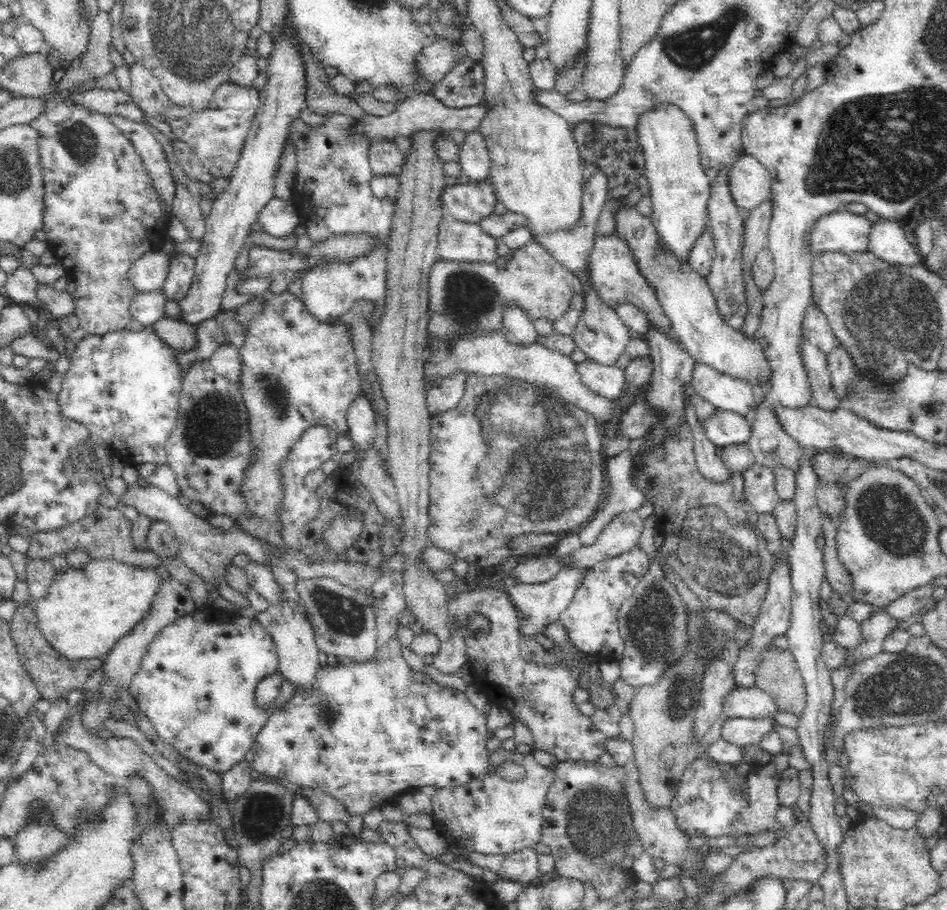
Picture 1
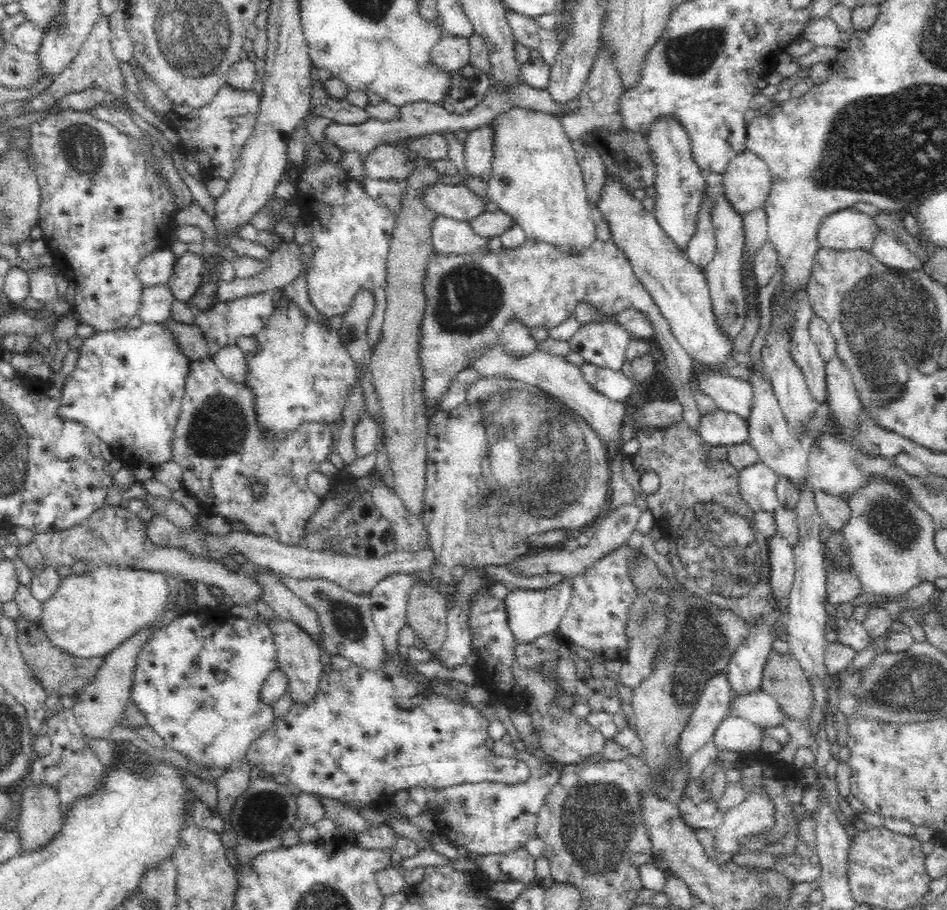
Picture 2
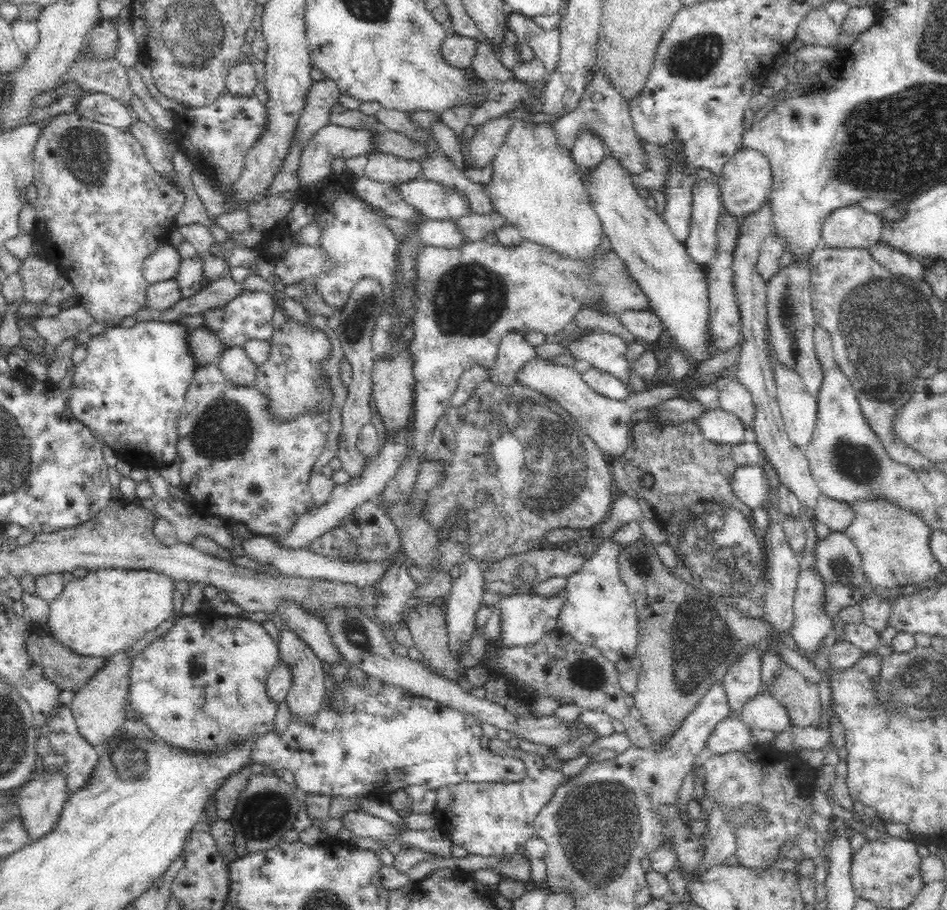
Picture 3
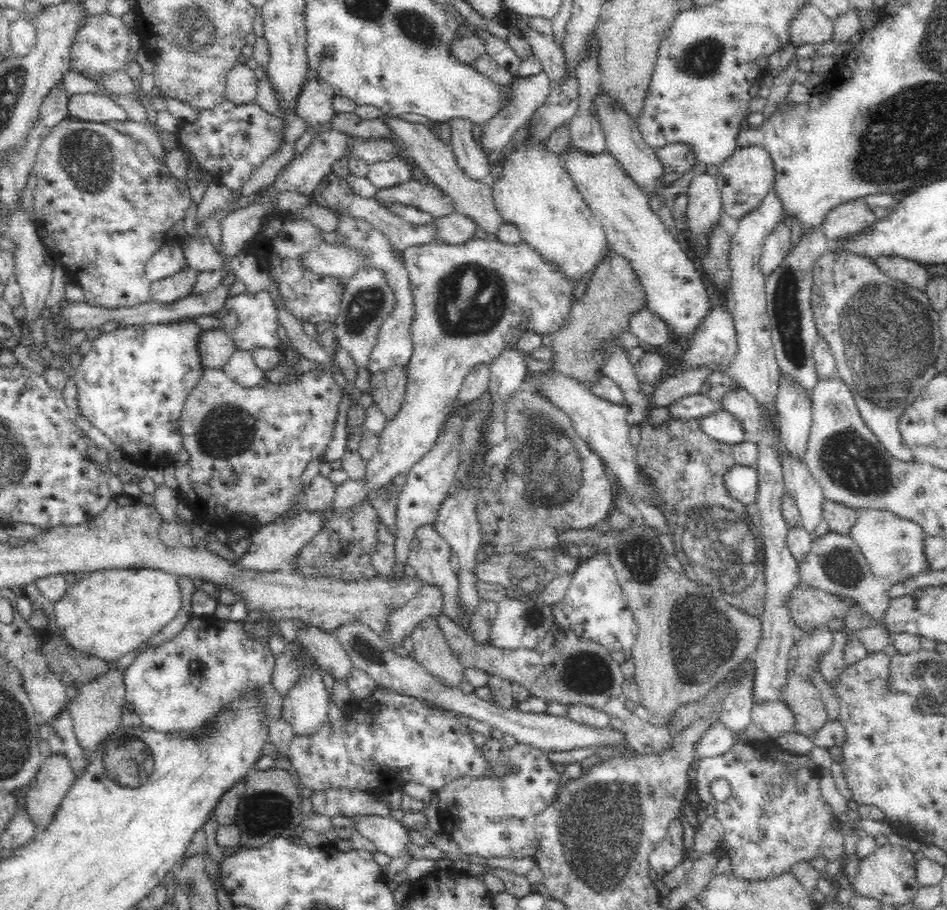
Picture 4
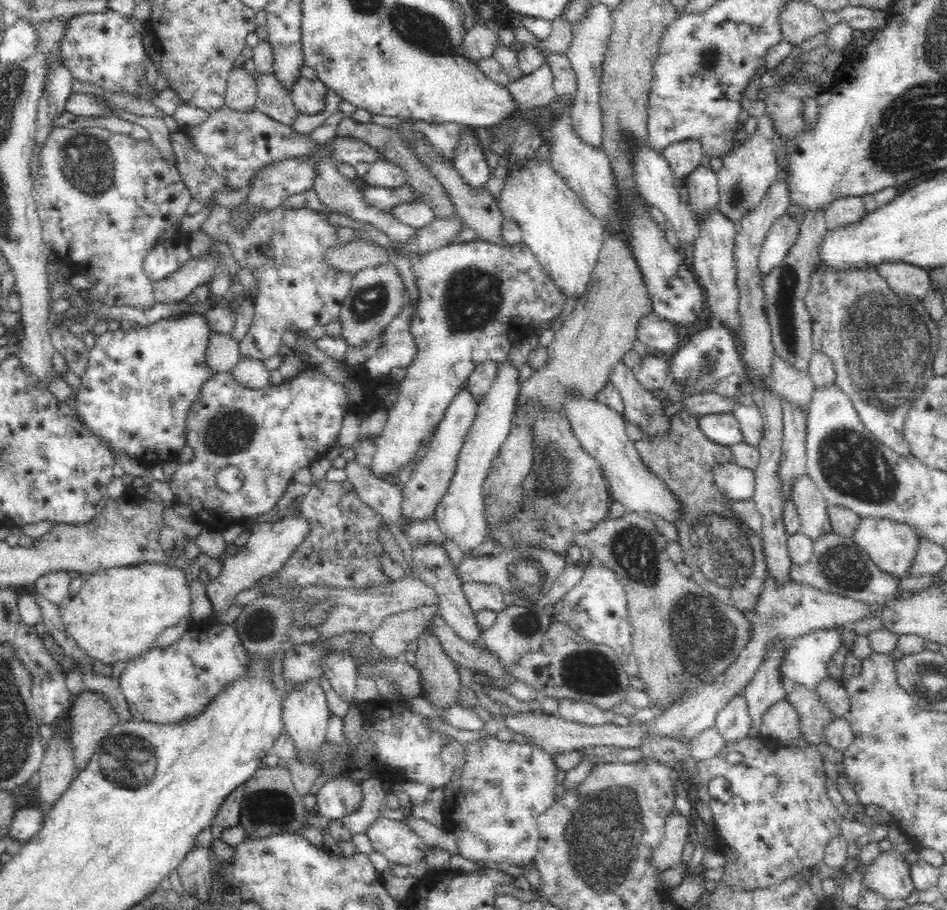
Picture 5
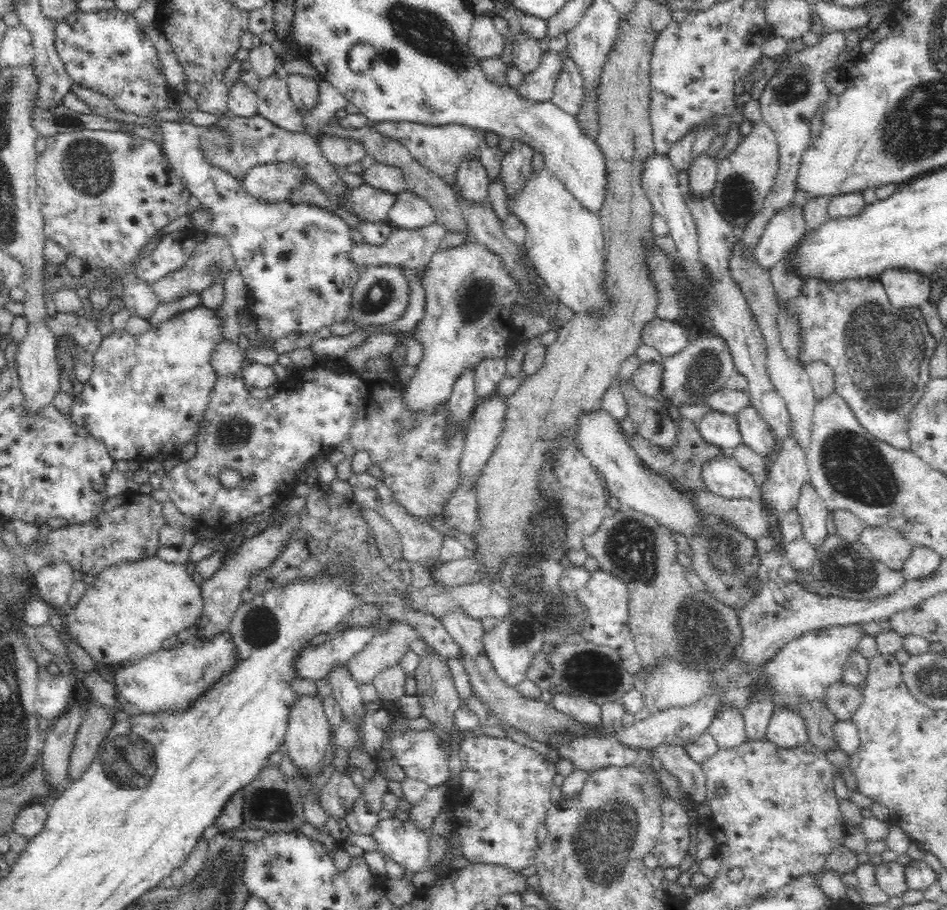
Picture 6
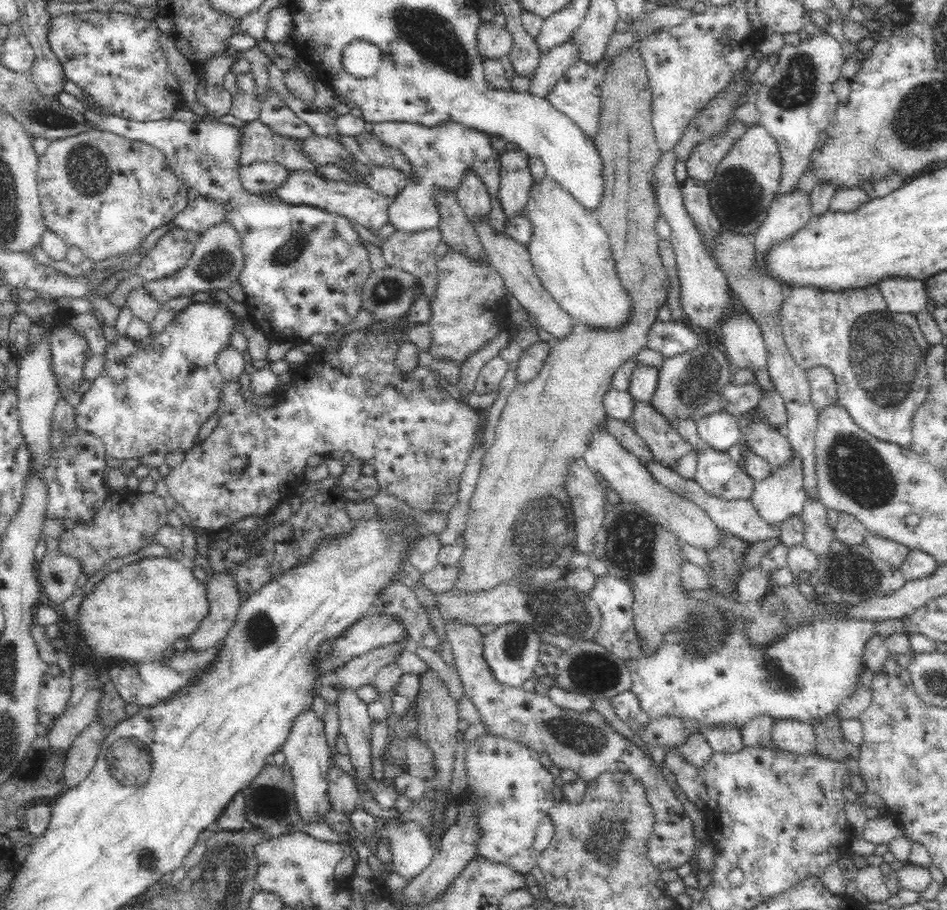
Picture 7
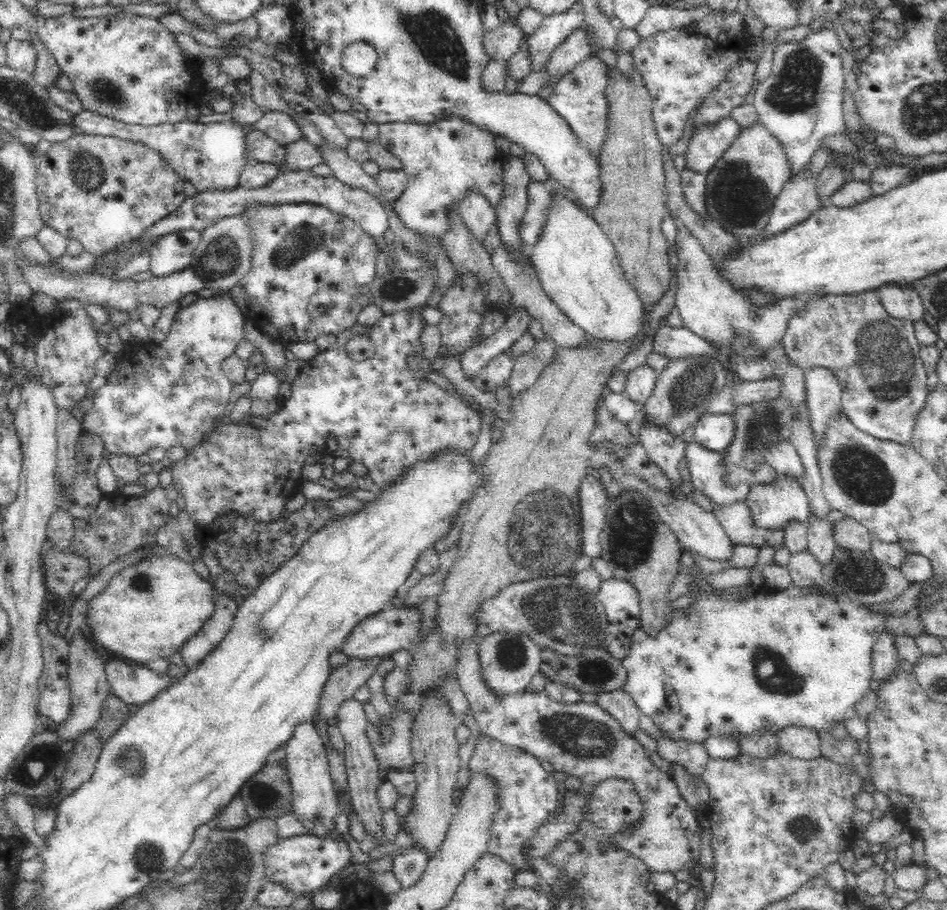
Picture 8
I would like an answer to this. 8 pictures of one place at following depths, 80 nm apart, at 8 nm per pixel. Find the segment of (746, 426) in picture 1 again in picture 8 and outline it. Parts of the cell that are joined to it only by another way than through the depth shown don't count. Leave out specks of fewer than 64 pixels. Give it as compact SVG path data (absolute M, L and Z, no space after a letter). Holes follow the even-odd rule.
M702 414L694 423L694 441L710 450L724 453L734 440L734 423L734 414Z

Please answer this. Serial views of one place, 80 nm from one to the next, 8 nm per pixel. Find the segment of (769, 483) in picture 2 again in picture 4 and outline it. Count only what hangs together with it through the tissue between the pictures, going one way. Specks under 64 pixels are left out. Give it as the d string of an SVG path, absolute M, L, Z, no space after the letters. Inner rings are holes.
M734 465L730 472L724 474L726 489L732 498L742 504L754 504L758 498L758 469Z

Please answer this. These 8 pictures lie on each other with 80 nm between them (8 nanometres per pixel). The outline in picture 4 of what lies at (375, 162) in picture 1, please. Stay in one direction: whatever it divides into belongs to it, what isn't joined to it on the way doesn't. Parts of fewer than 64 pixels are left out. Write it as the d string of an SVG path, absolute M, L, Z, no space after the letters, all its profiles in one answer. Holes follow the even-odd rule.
M391 158L371 162L367 180L375 188L386 189L412 180L412 176L414 176L414 162L410 163L404 158Z

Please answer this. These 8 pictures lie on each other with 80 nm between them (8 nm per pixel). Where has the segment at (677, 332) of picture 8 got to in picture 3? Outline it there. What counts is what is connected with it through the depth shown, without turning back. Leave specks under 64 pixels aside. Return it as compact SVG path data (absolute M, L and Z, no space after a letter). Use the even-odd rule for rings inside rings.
M625 311L618 319L626 330L634 336L635 341L648 345L662 338L662 327L656 314L650 311Z

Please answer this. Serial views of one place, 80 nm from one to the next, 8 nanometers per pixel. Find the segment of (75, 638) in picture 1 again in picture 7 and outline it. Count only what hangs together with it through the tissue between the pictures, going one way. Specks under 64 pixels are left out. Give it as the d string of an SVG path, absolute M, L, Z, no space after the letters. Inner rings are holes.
M169 556L142 558L108 572L94 586L92 592L82 598L77 614L72 619L76 620L76 632L80 634L84 646L94 658L108 662L132 660L140 663L160 658L168 646L172 646L180 638L190 636L199 627L207 612L208 601L204 583L194 577L190 568Z

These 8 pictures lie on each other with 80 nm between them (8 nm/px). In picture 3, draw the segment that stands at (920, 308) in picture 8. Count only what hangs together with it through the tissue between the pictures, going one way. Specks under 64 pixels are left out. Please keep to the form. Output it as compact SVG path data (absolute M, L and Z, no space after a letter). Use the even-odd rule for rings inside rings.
M880 241L870 251L878 264L897 276L908 276L912 279L920 279L924 276L925 268L922 262L919 262L920 257L911 255L904 249L898 249L889 242Z

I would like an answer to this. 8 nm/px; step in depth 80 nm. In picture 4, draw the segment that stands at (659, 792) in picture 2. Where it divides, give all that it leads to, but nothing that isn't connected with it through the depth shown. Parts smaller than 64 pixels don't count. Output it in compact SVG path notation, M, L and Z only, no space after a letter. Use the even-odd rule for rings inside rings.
M635 522L617 535L612 531L596 529L566 529L556 534L558 542L574 542L588 545L593 553L609 550L610 563L616 570L618 581L628 599L628 607L634 613L638 636L632 648L635 664L634 678L638 683L639 706L652 716L651 722L672 729L672 716L688 704L702 700L710 690L716 689L728 674L751 658L762 638L762 623L759 617L748 616L735 606L714 598L696 582L684 574L672 570L665 561L665 551L649 528L640 528Z

